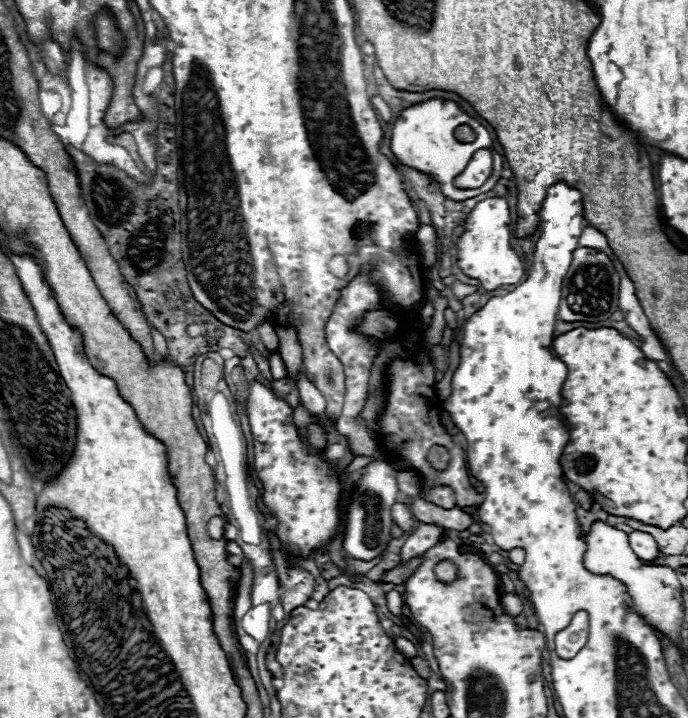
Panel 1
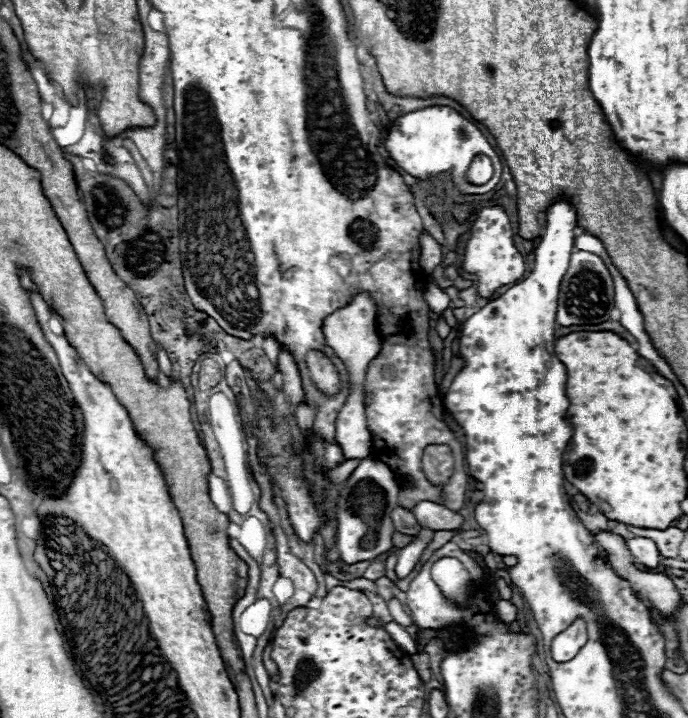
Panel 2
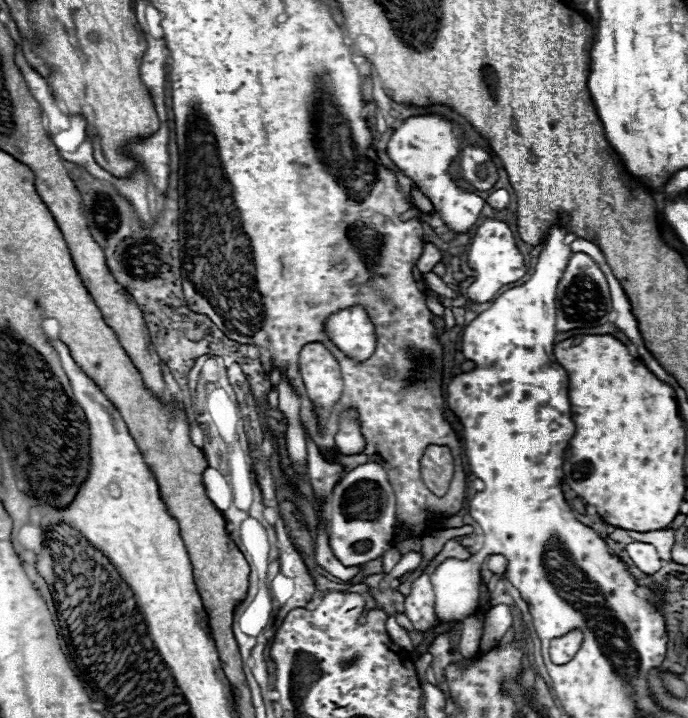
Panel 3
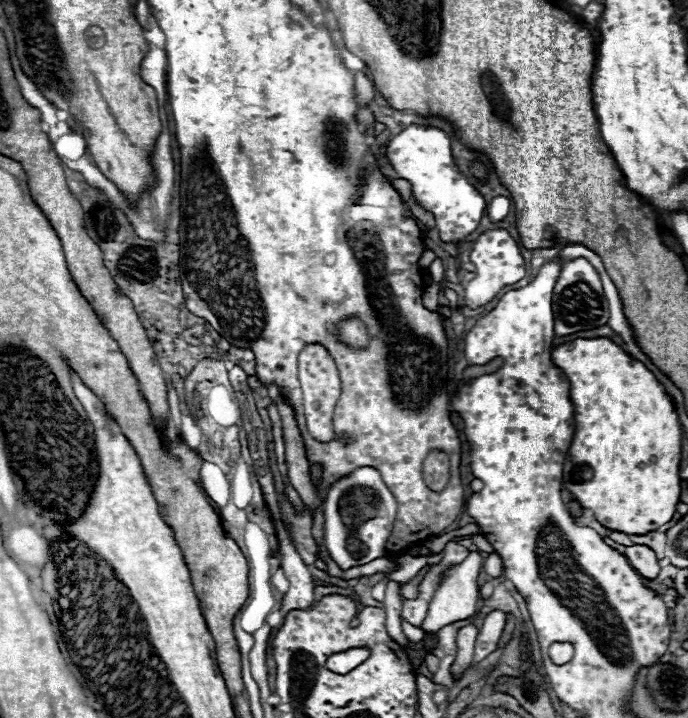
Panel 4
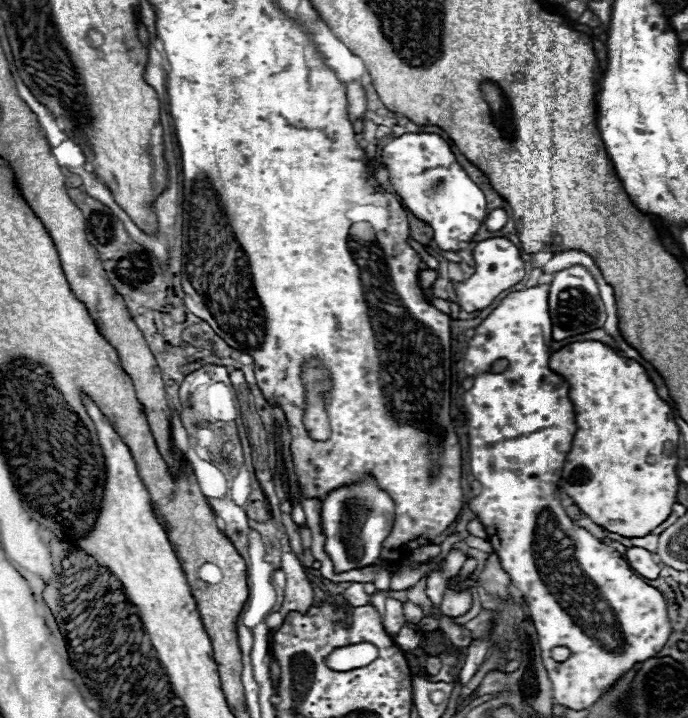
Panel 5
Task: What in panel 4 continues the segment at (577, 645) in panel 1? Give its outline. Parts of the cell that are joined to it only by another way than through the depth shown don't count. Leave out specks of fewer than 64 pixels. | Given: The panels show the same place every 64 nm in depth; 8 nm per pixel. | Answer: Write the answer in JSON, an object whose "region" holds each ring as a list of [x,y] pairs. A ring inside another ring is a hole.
{"region":[[[554,642],[550,646],[550,658],[554,664],[566,664],[572,658],[572,654],[574,654],[574,648],[568,642]]]}

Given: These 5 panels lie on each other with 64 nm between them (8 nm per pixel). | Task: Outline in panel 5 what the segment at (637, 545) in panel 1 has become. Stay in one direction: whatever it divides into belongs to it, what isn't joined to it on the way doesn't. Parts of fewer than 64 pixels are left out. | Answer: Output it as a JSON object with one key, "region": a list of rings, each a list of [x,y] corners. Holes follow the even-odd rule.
{"region":[[[628,548],[626,560],[632,566],[632,570],[642,578],[656,580],[660,574],[660,564],[654,560],[652,552],[648,552],[646,548]]]}

